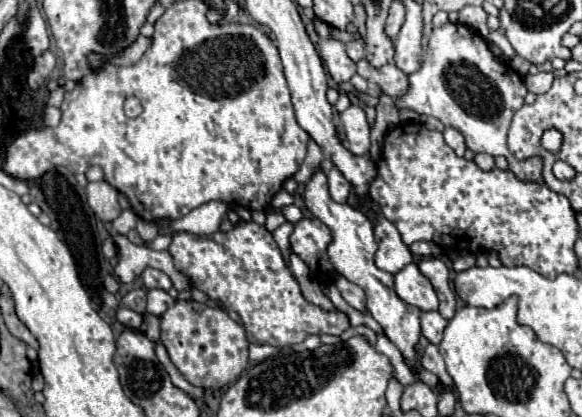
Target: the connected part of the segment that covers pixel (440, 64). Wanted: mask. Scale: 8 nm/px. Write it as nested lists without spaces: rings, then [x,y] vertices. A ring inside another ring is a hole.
[[[445,24],[443,28],[435,28],[429,40],[429,48],[425,54],[425,60],[421,64],[421,68],[413,74],[409,74],[409,86],[407,92],[399,98],[395,98],[395,106],[397,110],[407,108],[413,110],[417,114],[427,114],[433,116],[437,120],[441,120],[445,126],[451,126],[455,130],[459,130],[465,136],[467,148],[473,154],[485,152],[489,156],[505,156],[509,162],[509,170],[515,174],[517,180],[523,182],[543,182],[541,178],[541,162],[539,158],[529,158],[529,160],[517,160],[509,148],[507,148],[507,132],[511,126],[511,118],[513,114],[523,106],[523,98],[527,94],[527,88],[523,84],[523,78],[519,74],[515,74],[509,66],[501,64],[485,38],[471,34],[465,26],[461,24]]]

